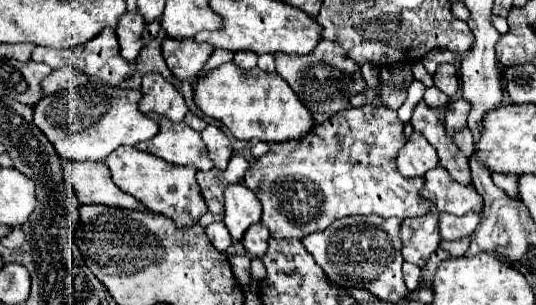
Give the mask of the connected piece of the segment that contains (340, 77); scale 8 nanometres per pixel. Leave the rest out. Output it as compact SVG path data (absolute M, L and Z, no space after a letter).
M322 40L318 44L318 50L310 52L308 56L288 56L288 54L276 54L276 72L292 86L292 90L298 94L298 98L306 104L306 108L318 116L318 114L336 114L340 110L346 110L350 104L348 100L360 92L364 92L366 82L360 76L360 66L356 66L346 52L330 42Z

